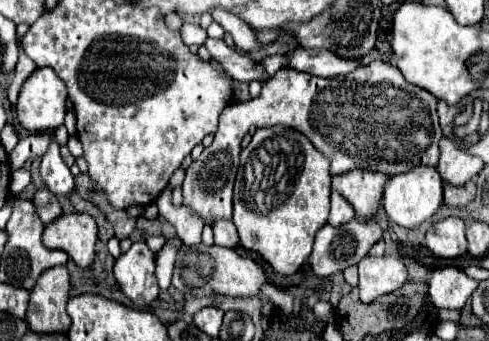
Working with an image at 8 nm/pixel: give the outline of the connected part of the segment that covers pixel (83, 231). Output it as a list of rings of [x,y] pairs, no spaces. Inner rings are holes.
[[[63,214],[43,230],[43,244],[51,250],[63,250],[69,258],[87,268],[95,258],[97,224],[89,214]]]

